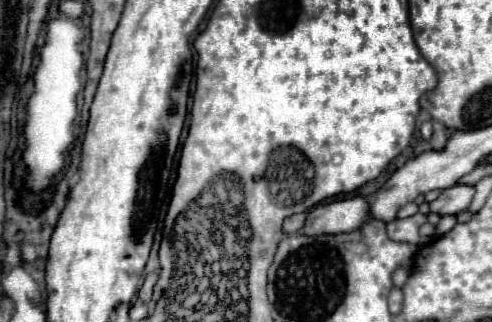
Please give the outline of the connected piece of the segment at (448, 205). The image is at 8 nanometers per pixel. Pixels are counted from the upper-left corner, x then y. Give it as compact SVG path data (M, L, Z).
M455 184L451 188L445 188L439 194L439 198L429 204L429 210L435 212L435 214L441 214L441 216L459 214L459 212L469 208L469 204L473 200L473 194L475 194L475 186Z

